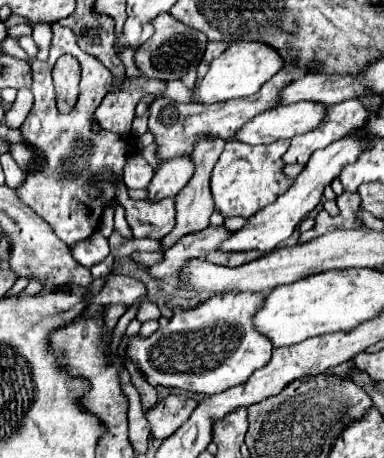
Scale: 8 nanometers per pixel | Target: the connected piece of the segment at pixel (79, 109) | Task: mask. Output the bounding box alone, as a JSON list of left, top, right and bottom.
[16,25,134,245]

